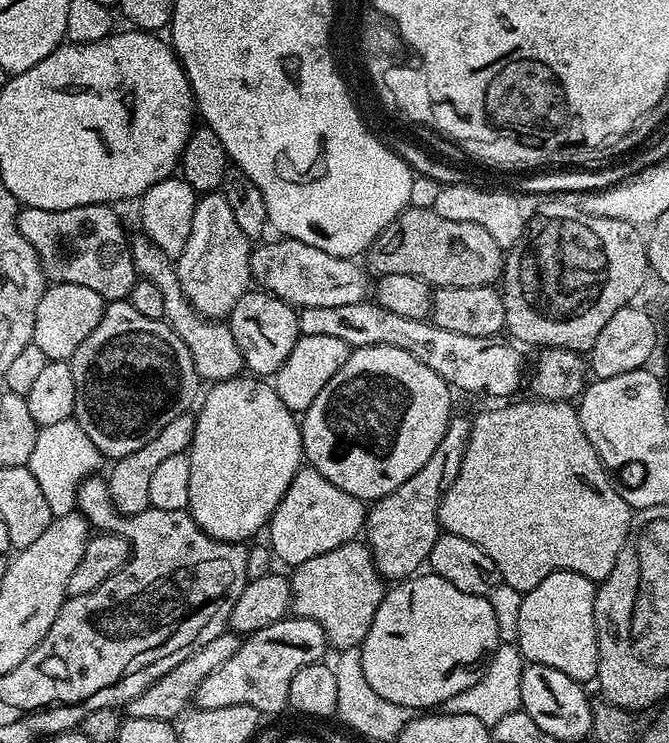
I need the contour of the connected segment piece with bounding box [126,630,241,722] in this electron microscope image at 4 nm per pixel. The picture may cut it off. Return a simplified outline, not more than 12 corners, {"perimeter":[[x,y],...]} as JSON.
{"perimeter":[[226,630],[126,706],[131,718],[179,721],[198,686],[238,652]]}

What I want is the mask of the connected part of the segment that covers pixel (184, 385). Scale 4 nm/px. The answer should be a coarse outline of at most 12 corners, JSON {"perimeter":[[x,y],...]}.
{"perimeter":[[127,300],[70,361],[101,457],[142,450],[202,384],[186,342]]}

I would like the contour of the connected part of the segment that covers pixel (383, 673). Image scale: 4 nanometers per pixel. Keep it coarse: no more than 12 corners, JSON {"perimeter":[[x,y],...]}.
{"perimeter":[[417,574],[359,647],[370,690],[432,710],[499,644],[488,597]]}

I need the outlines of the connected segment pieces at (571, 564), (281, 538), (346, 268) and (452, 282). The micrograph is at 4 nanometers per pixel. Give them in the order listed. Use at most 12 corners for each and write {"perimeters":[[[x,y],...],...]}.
{"perimeters":[[[566,400],[472,420],[441,529],[521,594],[605,580],[634,510]],[[301,467],[266,529],[273,557],[310,562],[366,528],[365,501]],[[276,238],[253,247],[257,289],[299,310],[369,299],[347,256]],[[409,206],[367,267],[433,289],[486,288],[506,252],[474,222]]]}

